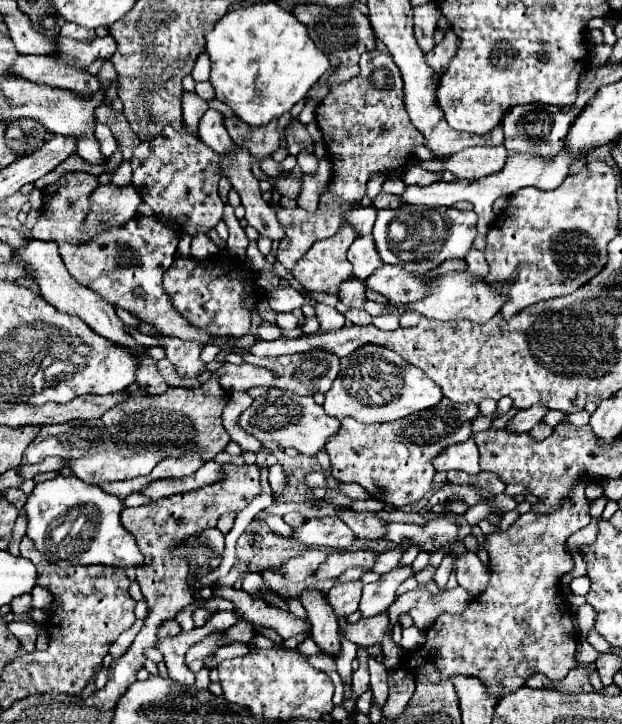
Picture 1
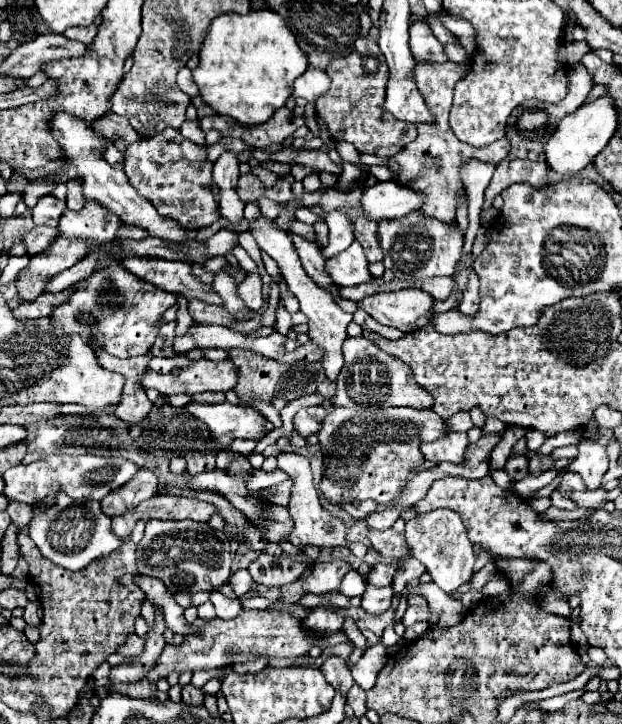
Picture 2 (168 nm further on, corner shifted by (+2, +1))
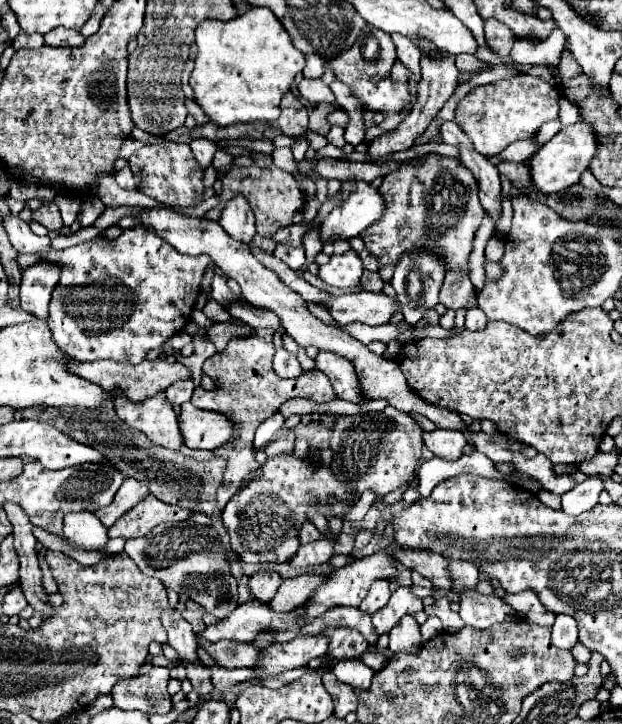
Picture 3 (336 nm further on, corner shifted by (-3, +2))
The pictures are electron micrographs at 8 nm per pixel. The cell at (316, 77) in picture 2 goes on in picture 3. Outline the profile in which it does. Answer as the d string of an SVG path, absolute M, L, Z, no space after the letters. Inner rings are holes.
M305 54L305 68L303 68L303 76L305 78L321 78L323 74L323 58L317 54Z

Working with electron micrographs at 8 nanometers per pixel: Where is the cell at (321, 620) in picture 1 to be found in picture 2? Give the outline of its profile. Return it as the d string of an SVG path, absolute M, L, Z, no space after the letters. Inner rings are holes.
M330 655L330 657L322 663L320 669L322 669L326 681L328 681L334 689L342 691L344 695L346 695L346 693L350 691L350 687L354 685L354 679L352 679L352 673L350 673L350 667L348 667L346 659L342 659L342 657L338 657L338 655Z

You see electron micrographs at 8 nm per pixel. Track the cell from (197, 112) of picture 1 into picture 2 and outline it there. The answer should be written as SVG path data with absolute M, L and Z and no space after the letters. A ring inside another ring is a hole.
M186 119L184 125L180 127L180 133L182 133L186 139L204 145L204 131L198 127L198 119L192 119L192 121Z

